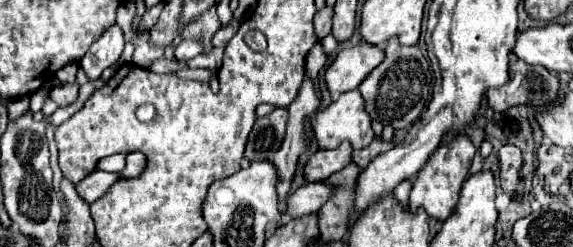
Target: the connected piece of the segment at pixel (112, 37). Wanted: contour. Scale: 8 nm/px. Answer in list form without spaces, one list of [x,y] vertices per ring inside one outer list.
[[[112,24],[112,28],[106,28],[100,34],[100,40],[96,40],[96,44],[92,44],[92,48],[84,54],[80,66],[84,68],[90,80],[96,80],[106,68],[116,64],[122,50],[124,50],[122,28],[118,24]]]

